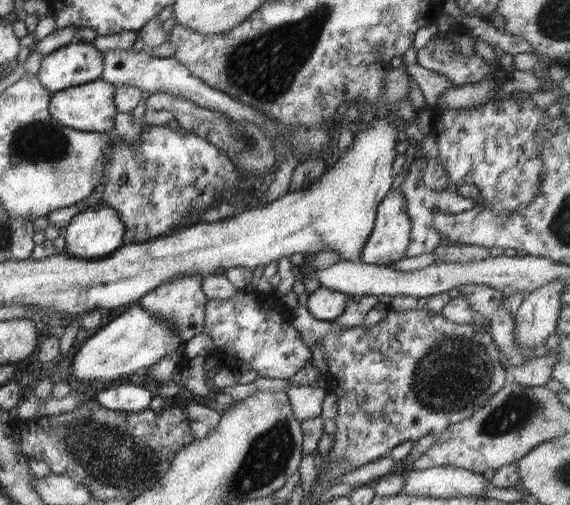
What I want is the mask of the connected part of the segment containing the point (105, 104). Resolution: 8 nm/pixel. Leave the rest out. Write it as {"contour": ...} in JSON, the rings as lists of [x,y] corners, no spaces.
{"contour":[[[99,79],[88,84],[52,92],[50,106],[46,108],[46,111],[54,120],[73,130],[82,130],[88,133],[114,133],[115,116],[118,112],[114,106],[115,90],[116,86]]]}

